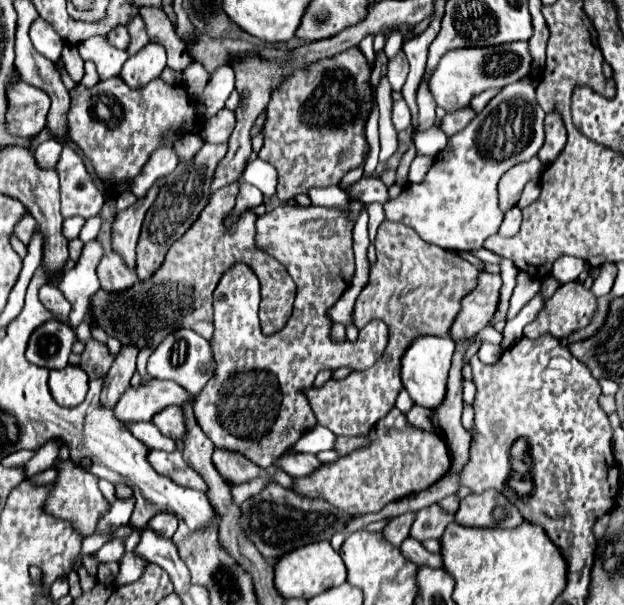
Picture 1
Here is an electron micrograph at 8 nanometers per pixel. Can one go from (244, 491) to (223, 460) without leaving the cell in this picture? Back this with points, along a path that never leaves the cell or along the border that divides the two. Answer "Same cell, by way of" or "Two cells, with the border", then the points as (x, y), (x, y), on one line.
Two cells, with the border (231, 487), (239, 487), (241, 484), (251, 482), (252, 480), (255, 480), (257, 477), (262, 475), (263, 472)

